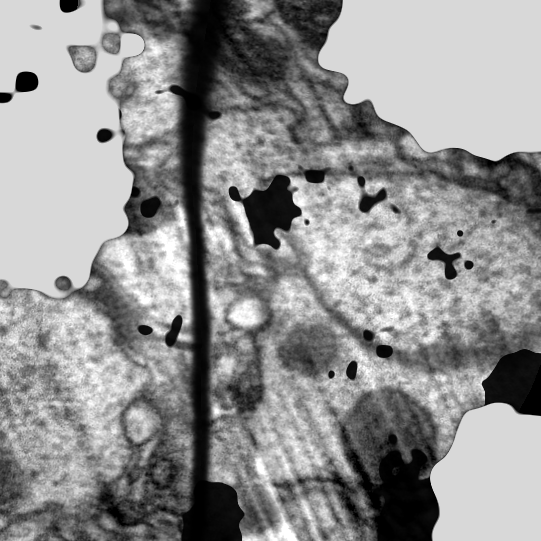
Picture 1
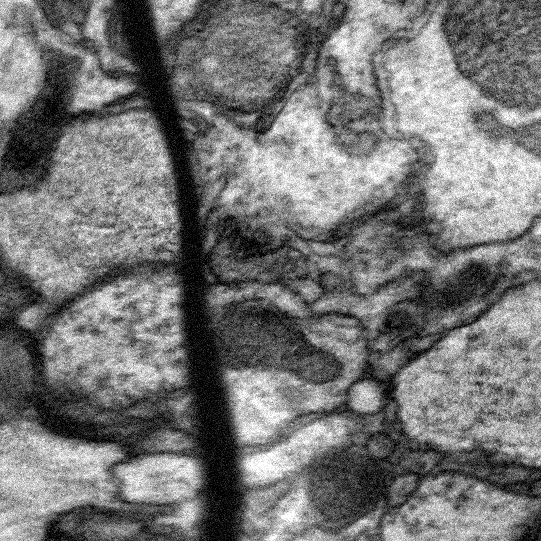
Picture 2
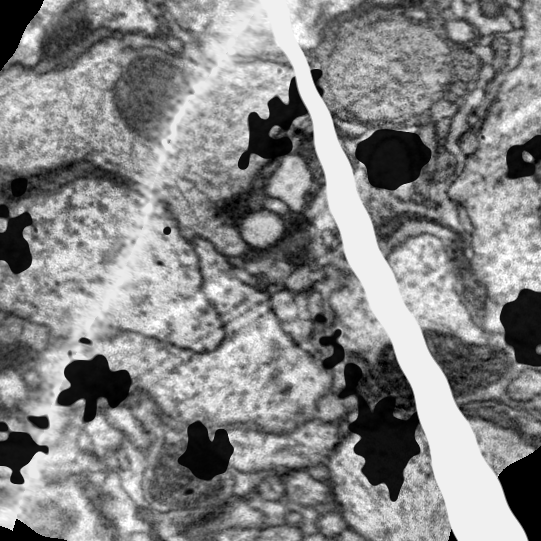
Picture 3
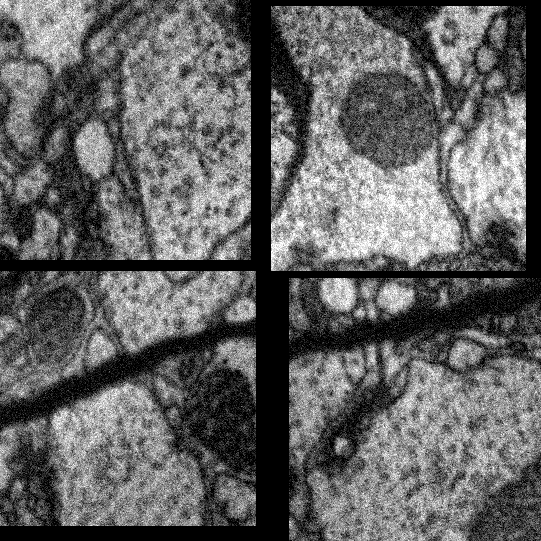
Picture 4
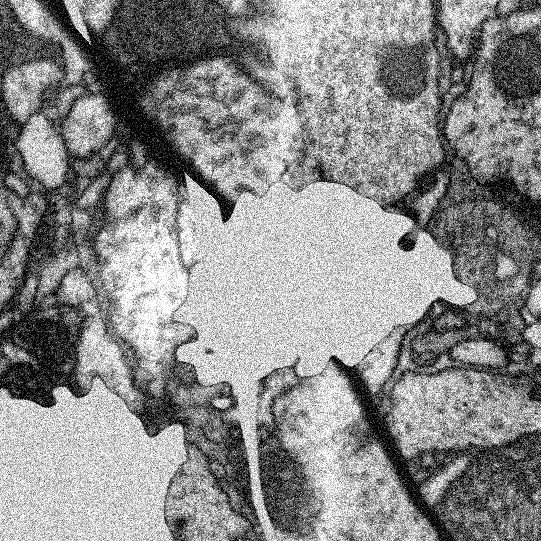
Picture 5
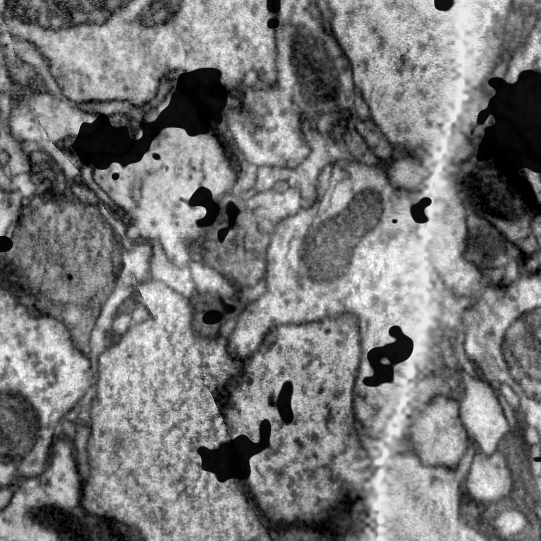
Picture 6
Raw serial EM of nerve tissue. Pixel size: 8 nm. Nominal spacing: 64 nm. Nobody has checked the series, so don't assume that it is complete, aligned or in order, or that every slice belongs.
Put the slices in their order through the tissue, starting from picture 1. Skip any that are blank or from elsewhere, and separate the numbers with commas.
1, 4, 3, 5, 6, 2

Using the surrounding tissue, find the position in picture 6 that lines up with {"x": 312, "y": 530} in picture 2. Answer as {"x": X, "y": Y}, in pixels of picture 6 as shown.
{"x": 530, "y": 220}

